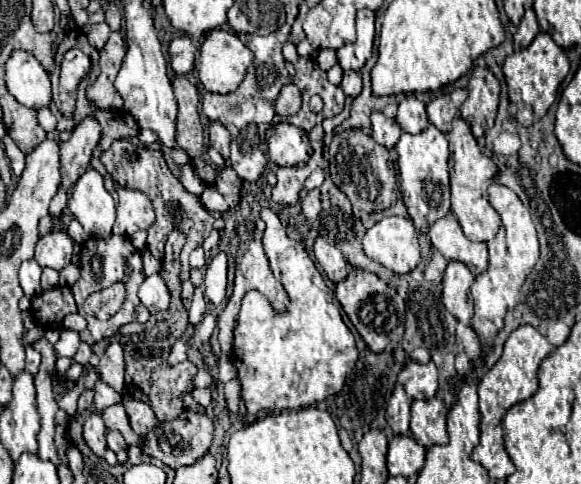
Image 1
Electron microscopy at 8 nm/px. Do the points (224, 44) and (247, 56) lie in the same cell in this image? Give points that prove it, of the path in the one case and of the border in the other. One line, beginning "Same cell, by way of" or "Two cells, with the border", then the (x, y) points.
Same cell, by way of (234, 55)

